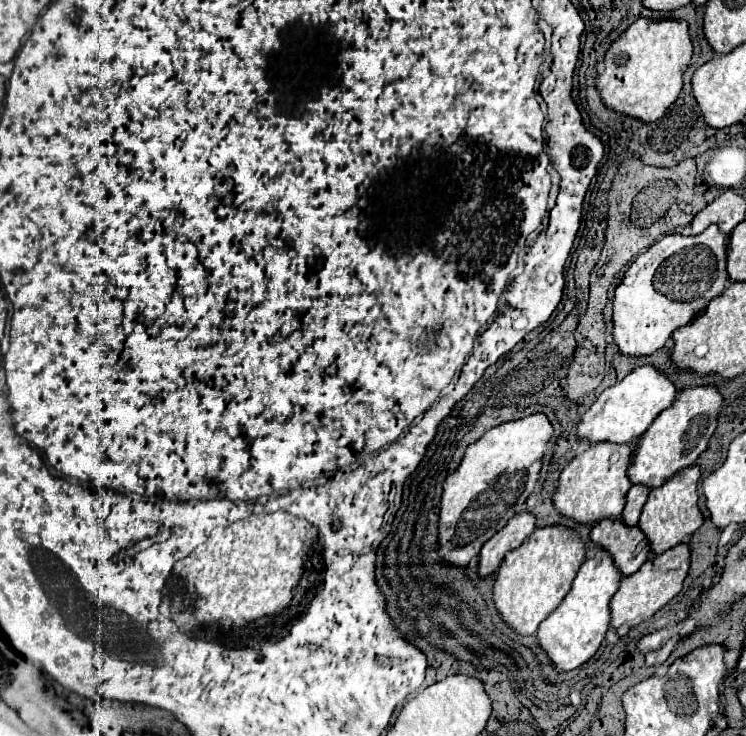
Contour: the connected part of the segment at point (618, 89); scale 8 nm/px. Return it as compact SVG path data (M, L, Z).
M635 20L607 50L605 72L597 76L597 88L607 108L653 122L677 100L683 90L683 74L693 56L689 24L685 20Z

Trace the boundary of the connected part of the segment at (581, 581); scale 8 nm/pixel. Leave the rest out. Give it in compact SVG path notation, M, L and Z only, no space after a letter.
M603 548L597 550L595 556L587 558L581 564L577 578L573 580L571 592L565 596L559 608L553 614L549 614L549 618L539 626L539 634L537 634L539 644L559 672L569 672L581 666L597 652L609 630L609 622L611 622L609 602L613 594L619 590L621 580L623 574L621 570L617 570L617 564L613 562L611 554Z

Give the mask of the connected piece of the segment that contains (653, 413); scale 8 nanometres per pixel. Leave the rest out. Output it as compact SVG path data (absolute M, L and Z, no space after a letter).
M645 364L629 372L619 384L603 390L603 394L597 398L597 402L583 414L581 426L577 426L577 434L589 442L615 442L615 444L627 444L631 440L637 440L651 422L675 402L679 388L653 364Z

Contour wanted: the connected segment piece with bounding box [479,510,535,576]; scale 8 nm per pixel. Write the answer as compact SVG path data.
M529 510L517 512L517 516L513 516L505 524L505 528L501 528L493 538L489 538L483 544L481 560L479 560L479 576L489 576L497 572L505 554L509 550L519 548L523 540L531 536L533 530L535 530L535 514Z

